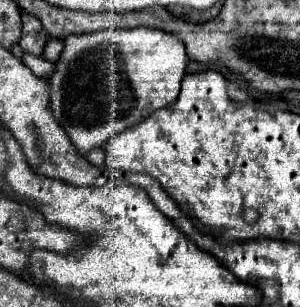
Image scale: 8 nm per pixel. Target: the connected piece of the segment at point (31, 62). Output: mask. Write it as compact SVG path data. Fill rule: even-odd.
M24 53L22 61L24 61L26 67L32 69L32 73L36 77L40 75L40 79L48 79L54 73L54 67L56 67L56 63L50 63L46 59L40 59L40 57L34 57L34 55L26 55L26 53Z

